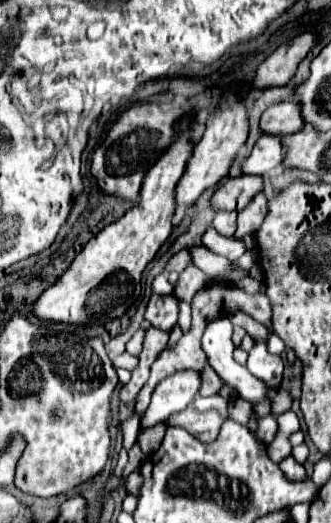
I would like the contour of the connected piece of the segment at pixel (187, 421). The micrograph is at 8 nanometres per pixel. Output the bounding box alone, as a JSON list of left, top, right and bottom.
[168,408,224,442]

